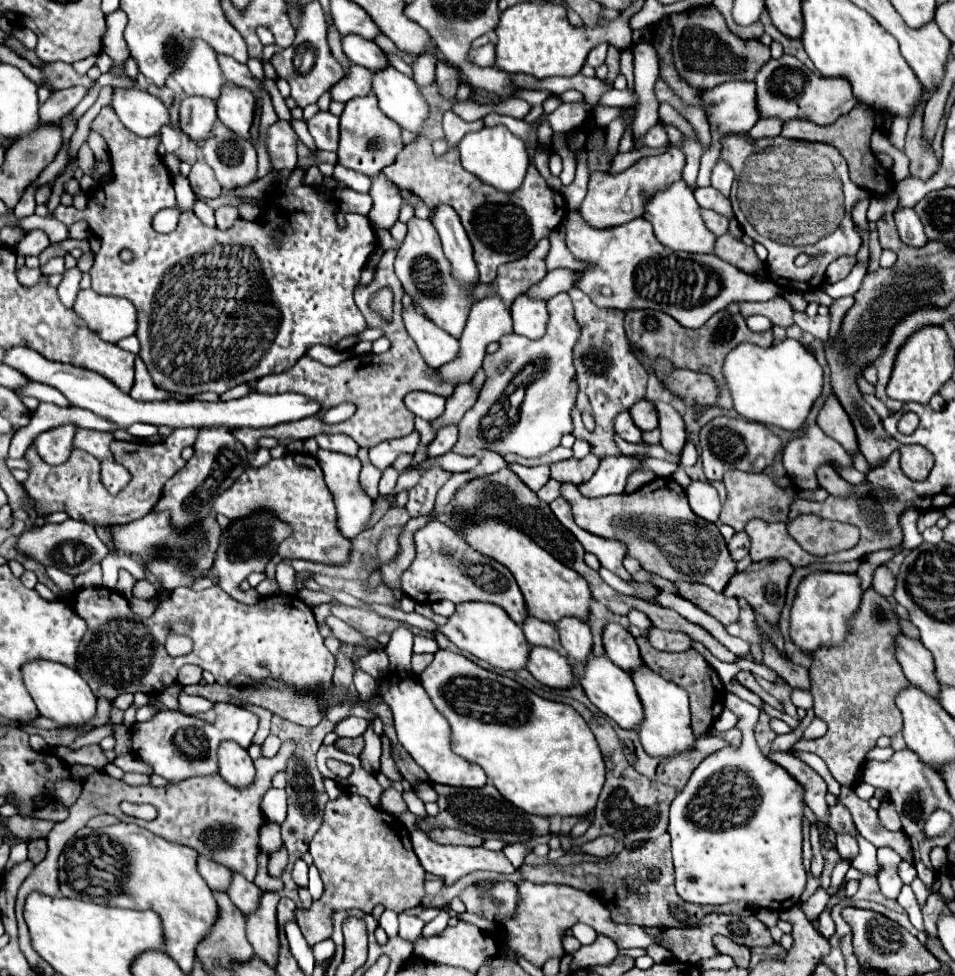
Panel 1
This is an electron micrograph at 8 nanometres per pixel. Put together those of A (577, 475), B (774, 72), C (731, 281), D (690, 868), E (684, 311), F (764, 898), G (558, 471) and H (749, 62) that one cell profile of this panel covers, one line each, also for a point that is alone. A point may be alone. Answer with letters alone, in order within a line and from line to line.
A G
B
C E
D F
H

